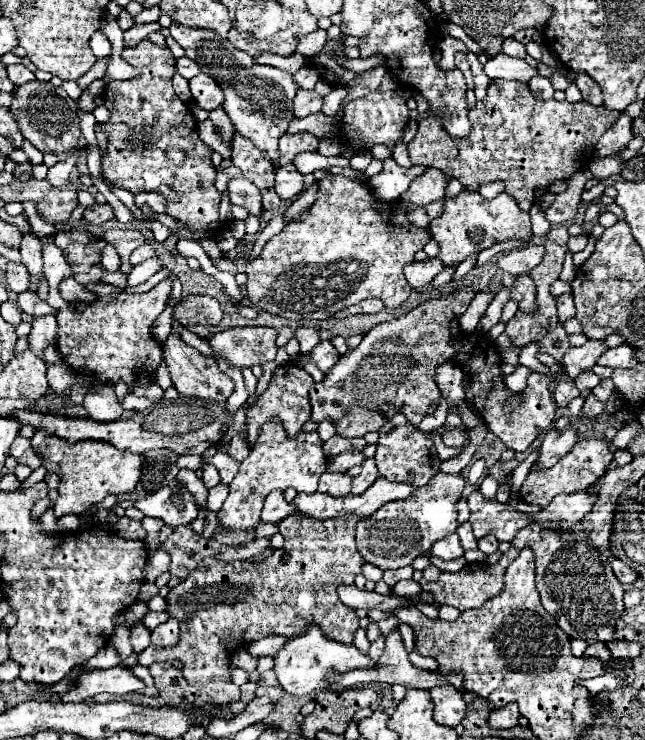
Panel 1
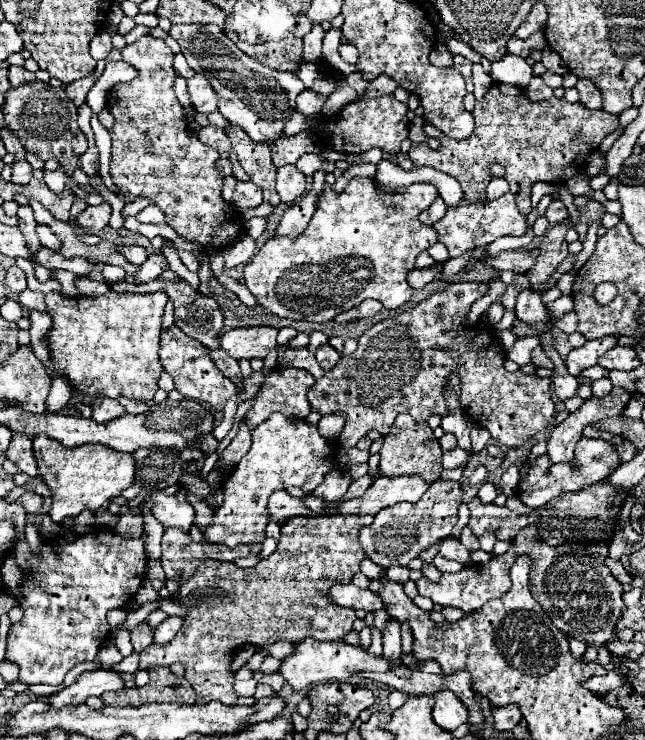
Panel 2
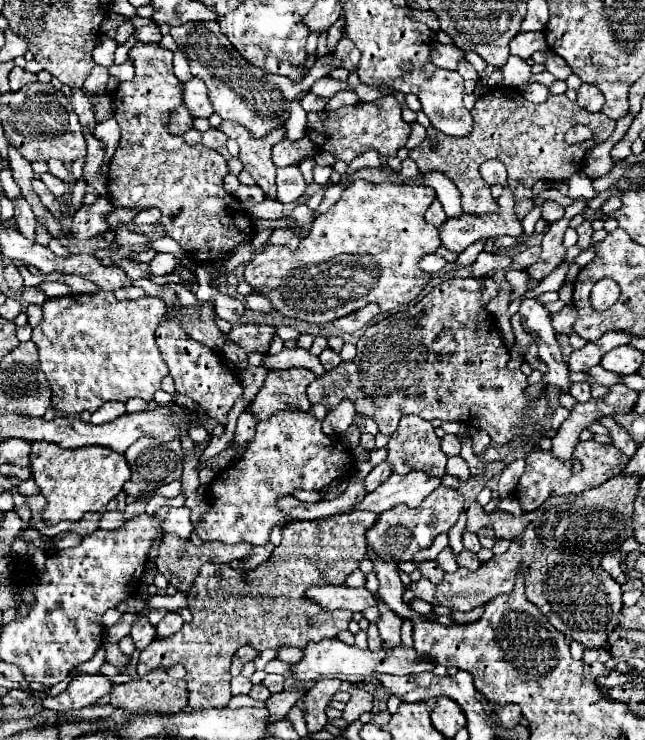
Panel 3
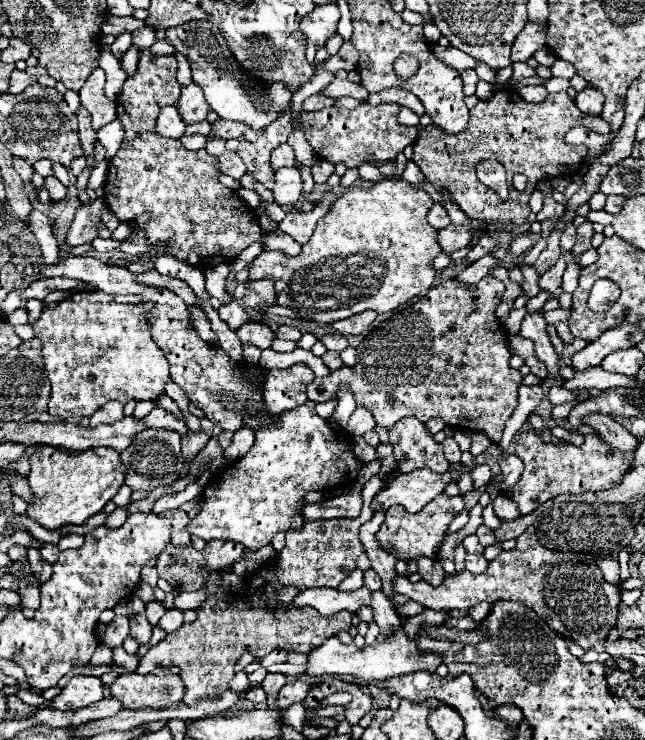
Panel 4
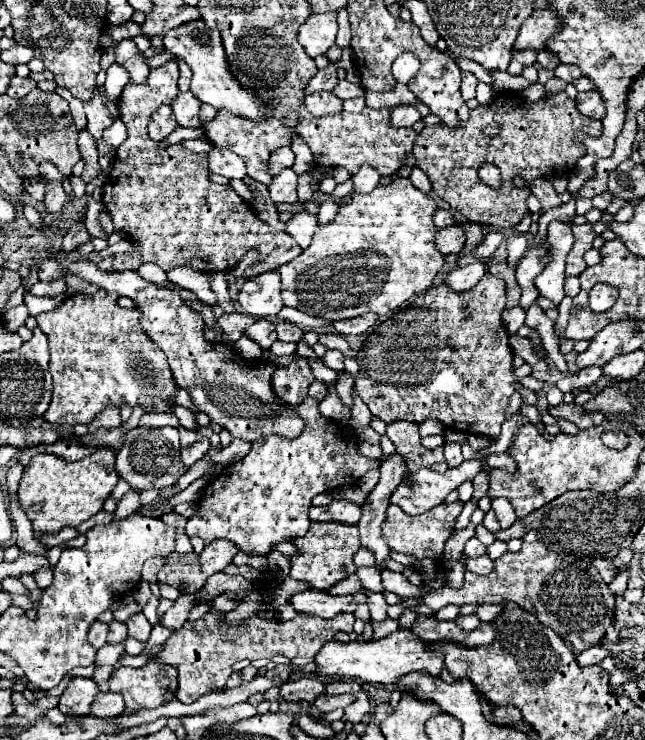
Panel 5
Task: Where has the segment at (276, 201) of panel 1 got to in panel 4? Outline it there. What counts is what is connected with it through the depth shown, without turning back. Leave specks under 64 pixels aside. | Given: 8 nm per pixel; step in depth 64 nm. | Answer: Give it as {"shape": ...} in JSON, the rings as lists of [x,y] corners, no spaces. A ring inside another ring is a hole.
{"shape":[[[286,106],[284,114],[280,114],[280,118],[270,124],[268,128],[264,130],[252,130],[250,126],[246,126],[244,122],[234,122],[234,120],[224,120],[224,118],[218,118],[214,124],[212,124],[212,130],[210,130],[210,136],[212,138],[220,138],[220,140],[228,140],[228,138],[236,138],[238,140],[238,156],[244,160],[246,168],[248,168],[248,174],[252,174],[258,182],[262,182],[266,188],[272,190],[274,186],[274,172],[270,168],[270,152],[274,148],[278,148],[280,144],[286,142],[288,134],[292,132],[294,124],[292,124],[292,106]]]}

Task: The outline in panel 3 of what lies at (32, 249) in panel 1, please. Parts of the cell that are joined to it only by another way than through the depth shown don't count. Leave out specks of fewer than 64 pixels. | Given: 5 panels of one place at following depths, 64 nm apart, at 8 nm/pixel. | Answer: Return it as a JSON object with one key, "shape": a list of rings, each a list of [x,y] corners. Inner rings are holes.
{"shape":[[[18,196],[16,200],[12,200],[12,204],[14,204],[14,218],[16,218],[16,224],[18,224],[18,230],[26,238],[34,240],[34,236],[36,236],[36,232],[34,232],[36,218],[34,218],[34,212],[32,212],[30,204],[26,202],[24,196]]]}

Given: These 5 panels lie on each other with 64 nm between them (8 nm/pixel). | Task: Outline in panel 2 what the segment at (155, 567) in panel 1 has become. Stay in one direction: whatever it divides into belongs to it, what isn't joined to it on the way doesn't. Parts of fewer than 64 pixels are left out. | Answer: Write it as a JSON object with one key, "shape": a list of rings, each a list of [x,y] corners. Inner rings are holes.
{"shape":[[[150,560],[150,562],[148,562],[146,578],[148,578],[148,580],[166,580],[164,570],[162,570],[162,566],[160,566],[160,562],[158,562],[158,560]]]}

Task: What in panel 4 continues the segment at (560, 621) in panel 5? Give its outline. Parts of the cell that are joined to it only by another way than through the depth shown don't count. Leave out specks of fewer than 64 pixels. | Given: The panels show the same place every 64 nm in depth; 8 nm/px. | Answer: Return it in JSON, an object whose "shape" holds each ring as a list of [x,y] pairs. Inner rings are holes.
{"shape":[[[530,526],[518,538],[516,548],[504,550],[500,556],[496,556],[490,562],[488,572],[484,574],[472,574],[464,570],[460,576],[446,576],[444,582],[436,588],[424,580],[414,584],[406,576],[396,574],[392,586],[394,592],[416,600],[430,610],[468,610],[484,600],[518,600],[524,606],[532,608],[556,634],[574,640],[584,650],[590,650],[596,644],[604,642],[608,632],[616,626],[620,604],[620,588],[604,582],[594,560],[596,558],[590,554],[558,552],[546,548],[538,540],[536,528]]]}

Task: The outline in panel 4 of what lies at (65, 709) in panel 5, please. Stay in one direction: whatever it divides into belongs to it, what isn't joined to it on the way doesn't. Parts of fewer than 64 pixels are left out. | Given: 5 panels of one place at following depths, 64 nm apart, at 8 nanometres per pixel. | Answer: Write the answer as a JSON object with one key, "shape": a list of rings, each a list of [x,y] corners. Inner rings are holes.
{"shape":[[[72,676],[62,692],[52,700],[52,708],[80,710],[102,698],[102,680],[94,676]]]}

